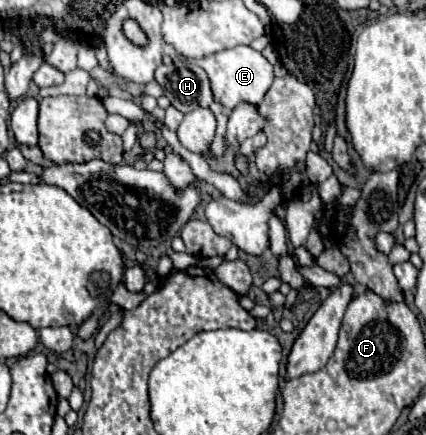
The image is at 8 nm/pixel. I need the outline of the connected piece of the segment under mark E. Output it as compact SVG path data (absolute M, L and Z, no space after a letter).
M238 45L234 49L226 49L226 51L208 55L204 59L196 59L196 61L210 77L214 101L226 109L234 109L238 103L260 105L260 101L264 99L264 95L274 79L272 65L266 61L266 57L248 45Z

